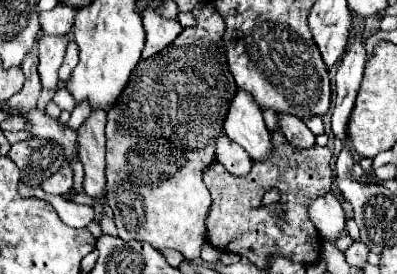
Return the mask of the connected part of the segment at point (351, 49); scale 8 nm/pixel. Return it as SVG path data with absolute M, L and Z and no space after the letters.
M354 36L348 44L348 52L336 72L336 104L332 112L332 132L346 144L346 126L354 108L356 92L362 82L366 62L366 48L360 36Z

